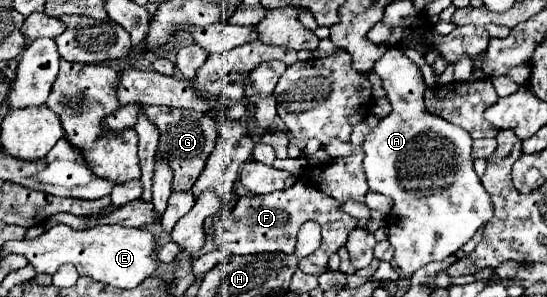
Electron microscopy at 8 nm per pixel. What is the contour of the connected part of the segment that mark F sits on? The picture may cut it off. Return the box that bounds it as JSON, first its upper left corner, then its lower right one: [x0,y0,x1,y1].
[212,181,358,277]

